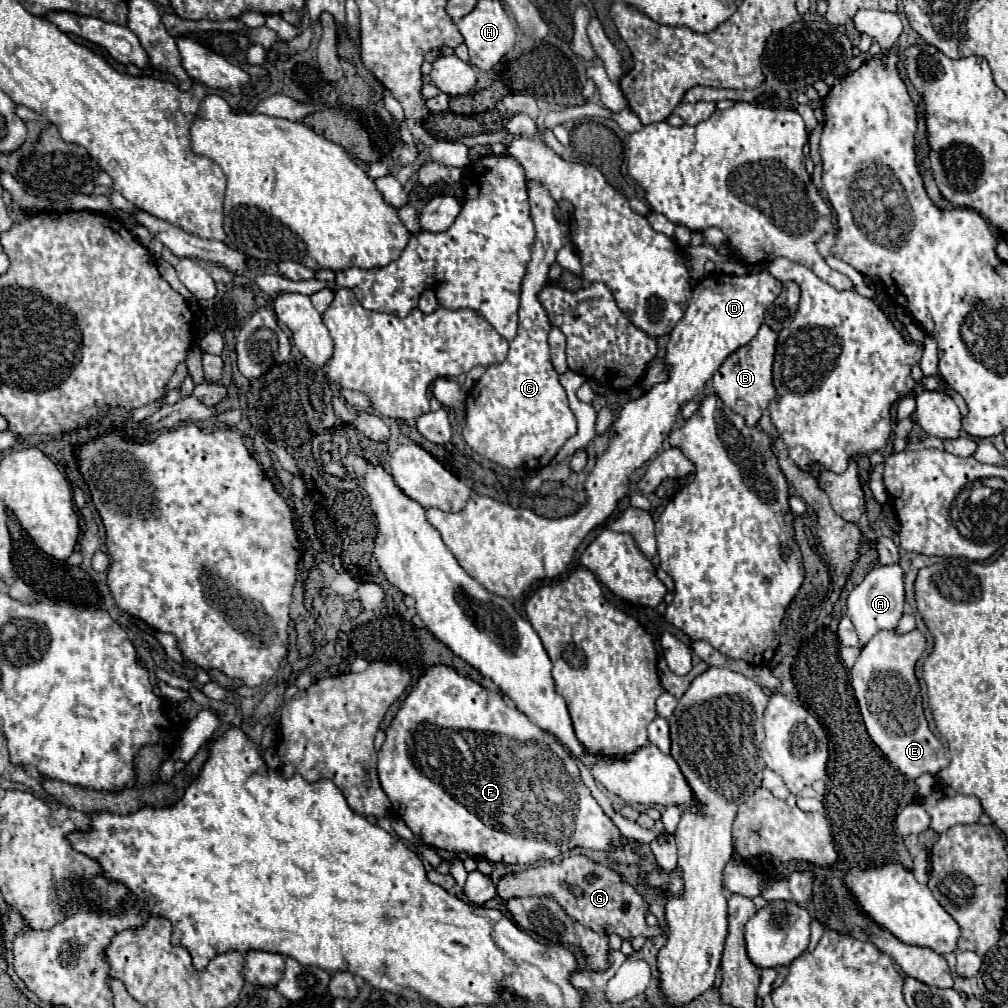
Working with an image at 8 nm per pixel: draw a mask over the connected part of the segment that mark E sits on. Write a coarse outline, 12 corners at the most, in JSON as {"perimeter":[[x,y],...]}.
{"perimeter":[[918,630],[878,632],[850,680],[866,732],[912,780],[950,764],[928,728]]}

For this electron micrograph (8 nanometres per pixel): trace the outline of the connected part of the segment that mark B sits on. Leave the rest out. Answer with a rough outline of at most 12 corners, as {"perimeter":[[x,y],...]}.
{"perimeter":[[766,324],[716,370],[718,398],[752,428],[770,400],[776,332]]}

